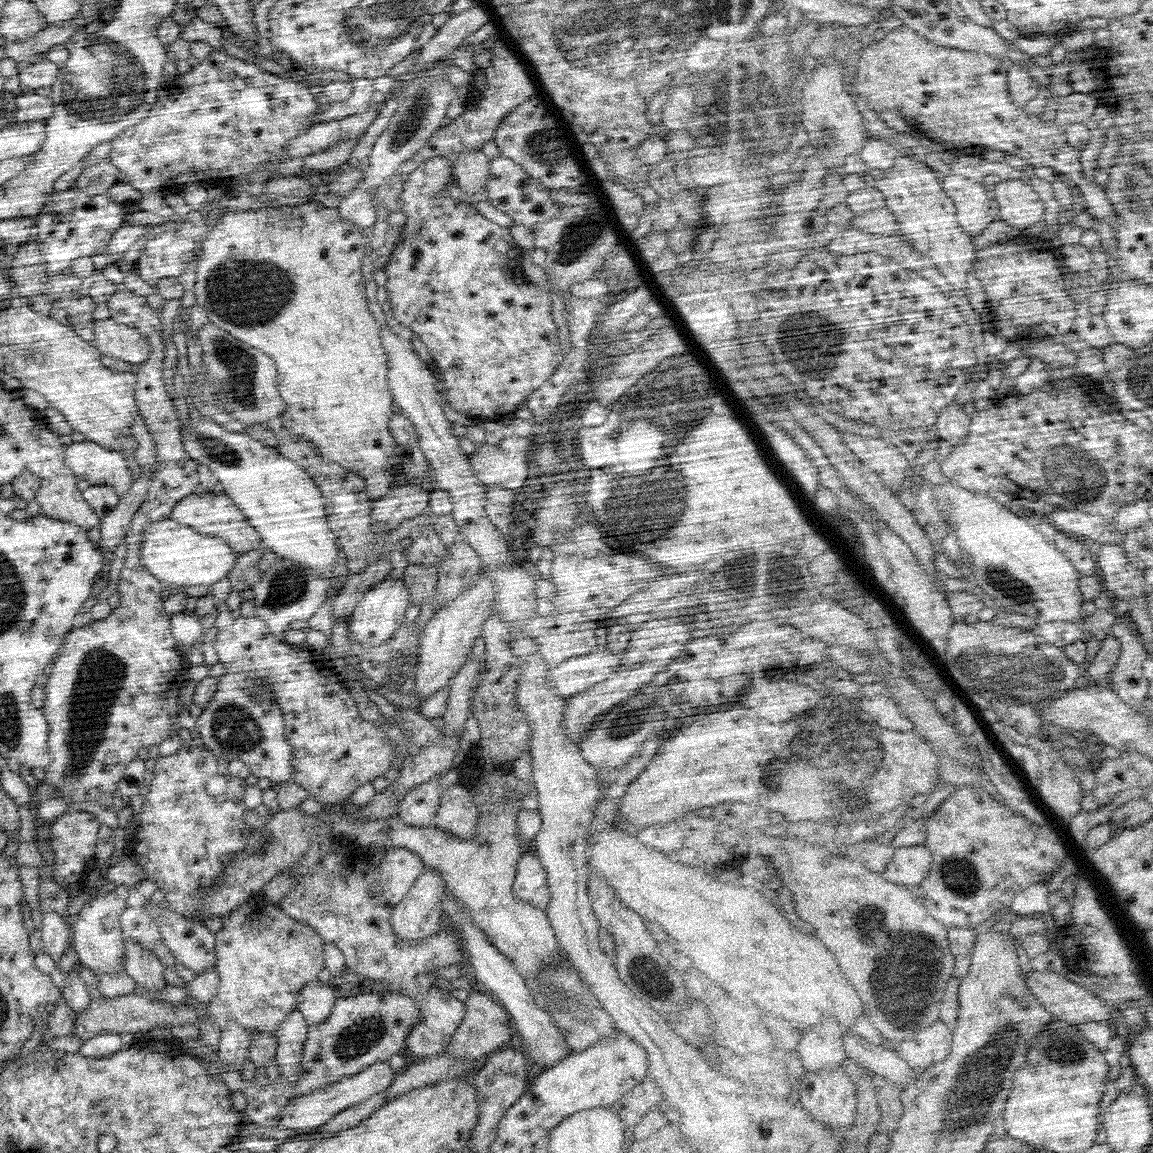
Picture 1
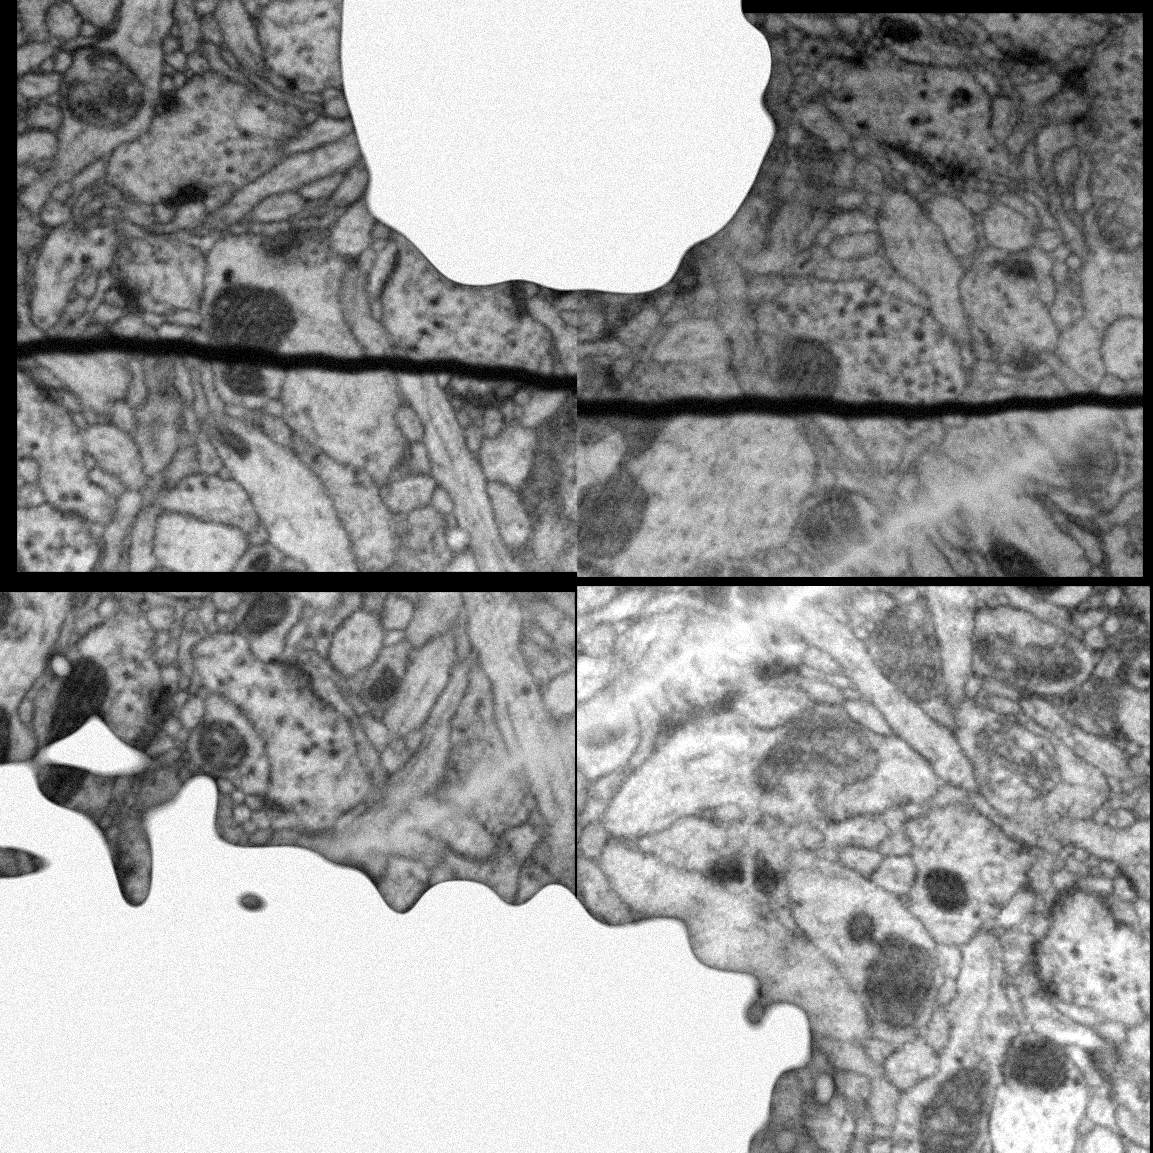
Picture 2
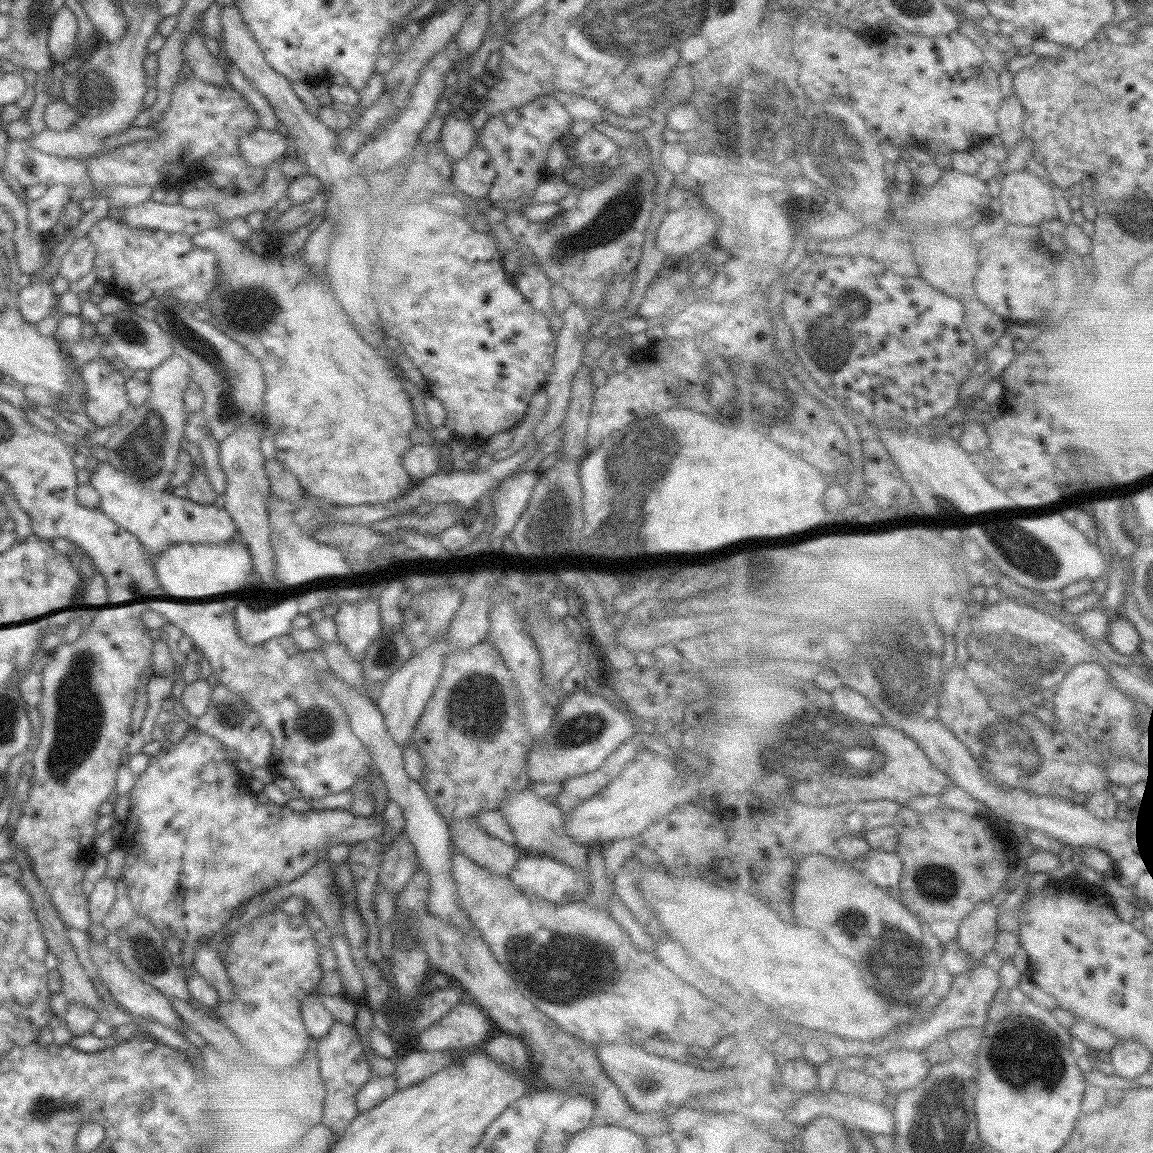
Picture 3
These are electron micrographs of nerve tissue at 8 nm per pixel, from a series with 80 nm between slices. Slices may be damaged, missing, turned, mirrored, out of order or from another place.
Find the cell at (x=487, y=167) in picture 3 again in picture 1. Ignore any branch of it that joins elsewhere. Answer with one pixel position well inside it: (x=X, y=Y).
(x=510, y=189)

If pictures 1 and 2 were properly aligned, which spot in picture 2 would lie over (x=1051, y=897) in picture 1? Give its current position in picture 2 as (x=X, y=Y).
(x=1034, y=914)

